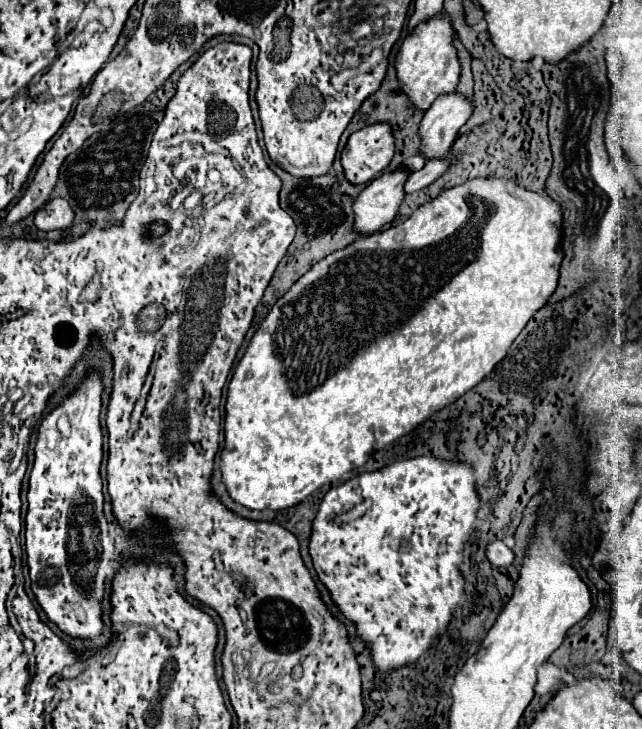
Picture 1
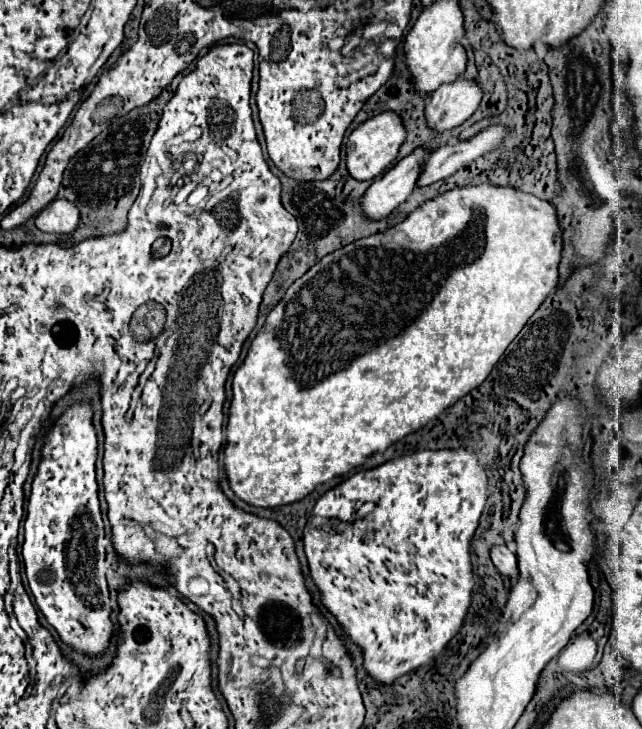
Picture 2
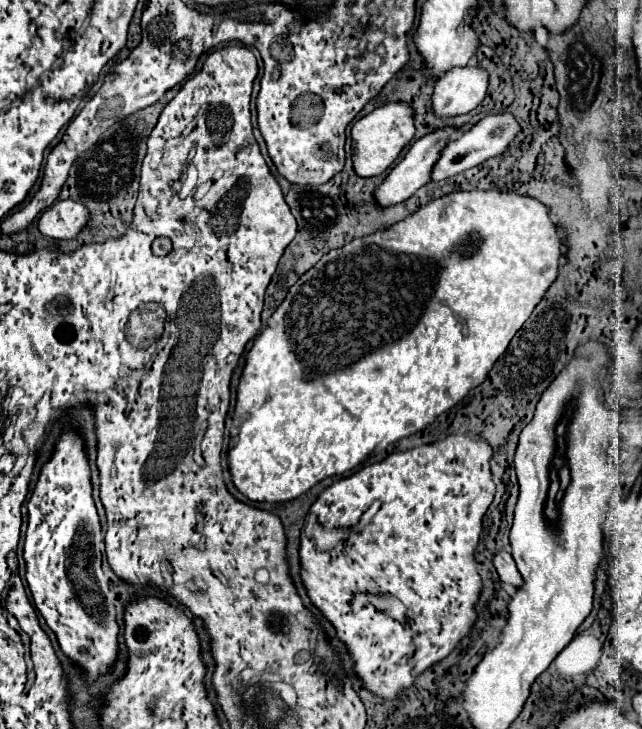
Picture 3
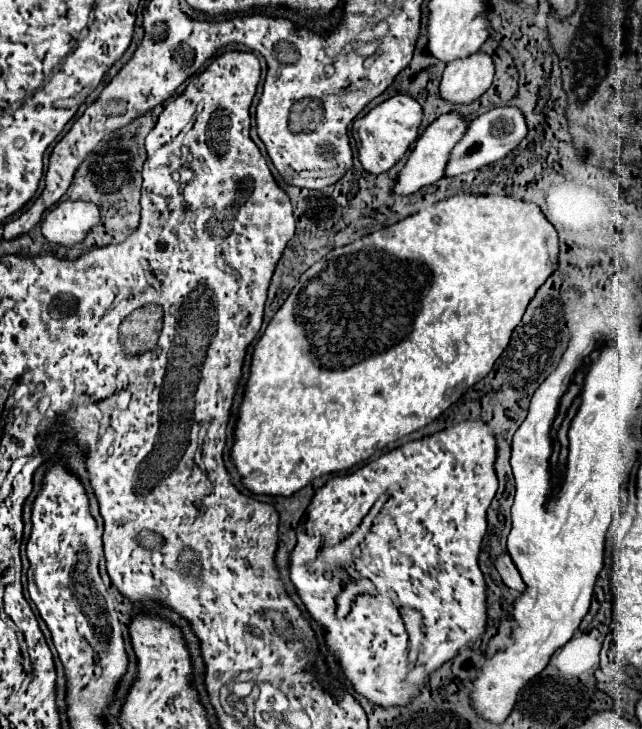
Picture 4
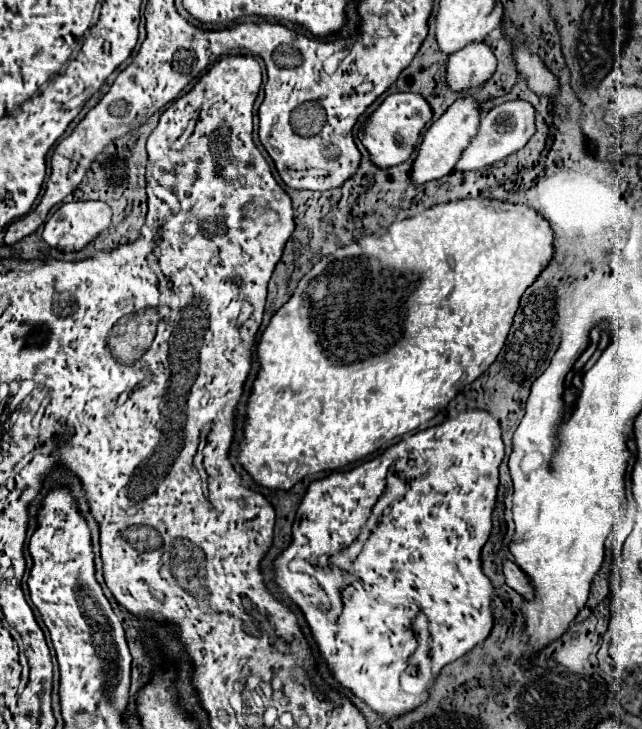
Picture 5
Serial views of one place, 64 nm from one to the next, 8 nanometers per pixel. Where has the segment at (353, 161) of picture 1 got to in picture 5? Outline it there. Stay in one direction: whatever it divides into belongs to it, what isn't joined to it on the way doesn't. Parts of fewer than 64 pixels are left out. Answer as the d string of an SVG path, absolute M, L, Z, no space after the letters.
M398 92L396 96L388 96L364 122L360 130L360 142L370 154L370 160L378 168L388 168L402 164L408 160L416 144L420 142L422 128L432 120L432 110L428 102L412 92Z

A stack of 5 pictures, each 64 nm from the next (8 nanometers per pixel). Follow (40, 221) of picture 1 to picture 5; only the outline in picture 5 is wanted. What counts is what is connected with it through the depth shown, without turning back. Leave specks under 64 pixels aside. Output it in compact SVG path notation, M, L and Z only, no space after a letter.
M66 202L62 204L44 224L44 240L62 252L82 250L88 242L92 242L102 230L110 224L110 208L104 202Z

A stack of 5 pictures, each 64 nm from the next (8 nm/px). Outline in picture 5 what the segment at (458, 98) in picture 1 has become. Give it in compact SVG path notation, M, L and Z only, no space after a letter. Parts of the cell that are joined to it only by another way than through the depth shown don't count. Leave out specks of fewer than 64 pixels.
M484 42L468 44L452 54L446 64L446 84L452 92L472 92L492 78L496 70L496 56Z

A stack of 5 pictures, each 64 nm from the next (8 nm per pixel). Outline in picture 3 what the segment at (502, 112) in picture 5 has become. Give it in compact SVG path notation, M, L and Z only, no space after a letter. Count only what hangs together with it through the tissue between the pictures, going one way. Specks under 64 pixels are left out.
M494 114L494 116L482 118L472 130L464 132L456 142L450 142L448 146L444 146L444 150L440 152L440 160L436 160L434 170L432 170L432 182L452 178L472 166L486 162L488 158L500 156L508 148L508 144L516 138L518 132L520 132L520 124L516 122L512 114Z

